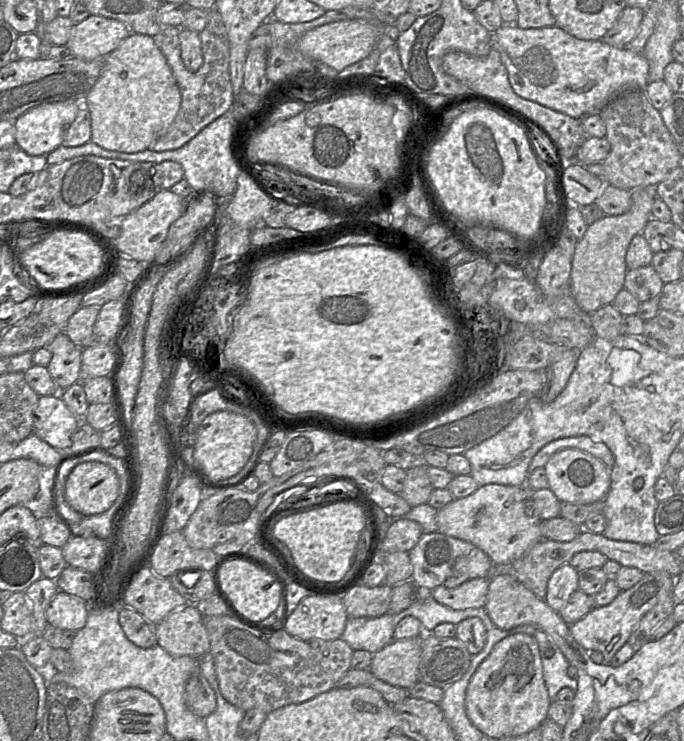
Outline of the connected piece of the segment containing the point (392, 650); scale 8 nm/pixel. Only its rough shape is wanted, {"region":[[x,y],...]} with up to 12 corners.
{"region":[[421,636],[391,641],[369,670],[409,689],[418,682]]}

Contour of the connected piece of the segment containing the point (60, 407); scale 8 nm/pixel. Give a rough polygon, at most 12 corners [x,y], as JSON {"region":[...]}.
{"region":[[59,394],[40,396],[33,433],[66,451],[79,422]]}

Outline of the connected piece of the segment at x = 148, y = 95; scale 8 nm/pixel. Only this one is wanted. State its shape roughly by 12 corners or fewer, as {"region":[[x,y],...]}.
{"region":[[154,38],[105,56],[82,105],[92,142],[136,153],[167,132],[181,92]]}

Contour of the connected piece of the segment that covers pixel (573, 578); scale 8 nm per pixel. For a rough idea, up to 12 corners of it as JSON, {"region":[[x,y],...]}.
{"region":[[565,563],[550,576],[544,601],[559,612],[577,589]]}

